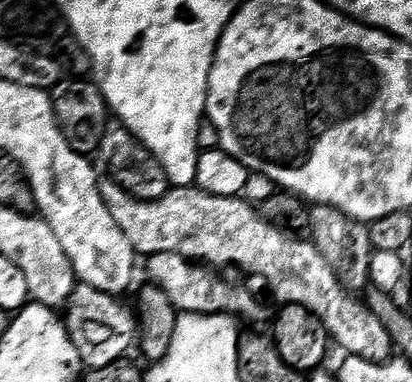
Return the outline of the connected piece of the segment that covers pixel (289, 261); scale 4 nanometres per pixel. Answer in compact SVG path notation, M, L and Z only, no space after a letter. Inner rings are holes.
M102 180L101 197L106 204L107 211L111 211L111 219L119 223L119 231L127 237L131 243L134 254L143 255L146 258L156 253L173 252L183 256L194 263L211 265L238 265L257 277L262 277L269 284L273 297L281 301L282 306L302 305L307 311L320 319L323 327L331 338L332 344L337 345L351 357L361 357L364 361L380 363L390 360L394 356L395 346L391 335L386 331L385 325L368 304L356 301L354 294L341 284L341 280L335 275L332 267L323 259L323 255L313 246L312 240L294 239L290 234L276 229L261 216L260 212L252 204L240 196L216 197L205 193L196 187L173 187L164 193L158 201L141 201L140 198L130 195L124 184Z

